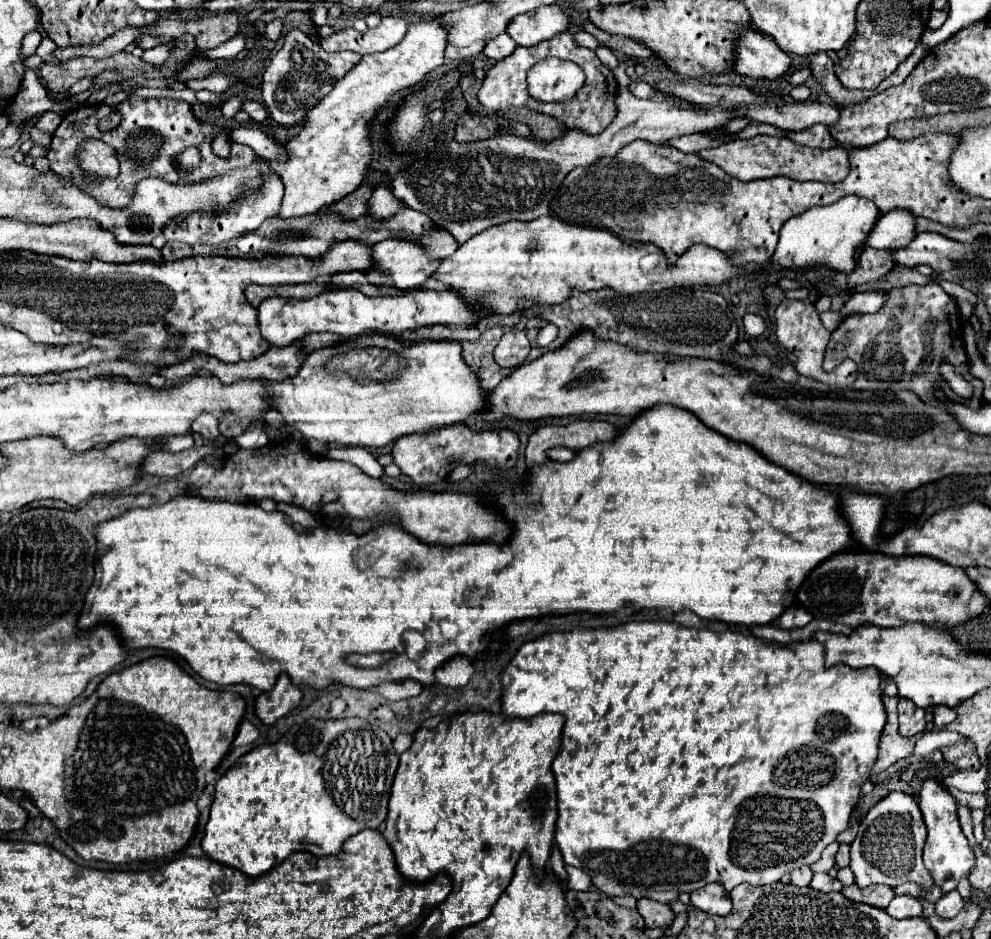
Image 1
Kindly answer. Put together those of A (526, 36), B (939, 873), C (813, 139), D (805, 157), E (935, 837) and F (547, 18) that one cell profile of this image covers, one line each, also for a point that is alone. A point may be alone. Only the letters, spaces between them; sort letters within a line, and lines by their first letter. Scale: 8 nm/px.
A F
B E
C
D

